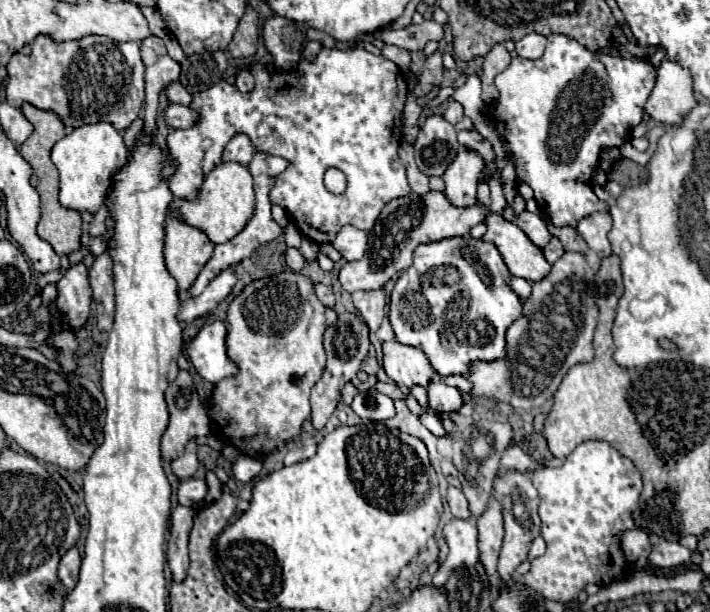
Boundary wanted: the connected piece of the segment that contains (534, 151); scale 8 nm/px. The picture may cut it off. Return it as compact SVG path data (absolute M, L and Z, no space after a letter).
M550 34L544 56L538 60L526 60L514 56L510 66L494 80L500 96L492 106L492 118L504 118L496 130L506 138L504 148L512 152L516 162L518 182L528 184L534 190L536 202L546 210L548 218L556 226L576 226L580 218L594 214L596 210L608 210L590 188L590 176L598 166L600 152L604 148L622 146L632 136L632 128L640 124L644 104L654 88L656 70L644 58L596 54L564 34Z

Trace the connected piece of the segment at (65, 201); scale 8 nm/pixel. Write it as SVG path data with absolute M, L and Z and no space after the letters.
M86 124L84 128L74 128L52 148L52 162L60 172L60 204L78 212L98 212L110 192L112 176L128 160L128 148L124 144L122 132L112 128L112 124Z

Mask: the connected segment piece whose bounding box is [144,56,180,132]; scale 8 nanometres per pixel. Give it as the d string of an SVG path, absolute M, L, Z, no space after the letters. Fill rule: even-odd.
M160 56L152 66L146 68L146 108L144 108L144 122L146 132L156 128L156 110L158 110L158 94L162 88L180 76L180 64L170 56Z

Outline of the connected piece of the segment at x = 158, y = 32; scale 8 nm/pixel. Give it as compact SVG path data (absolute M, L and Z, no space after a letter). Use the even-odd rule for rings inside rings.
M140 6L142 8L142 14L146 16L148 24L150 24L150 30L154 36L160 36L164 38L166 36L166 28L164 28L164 20L160 16L160 12L156 8L148 8L148 6Z

